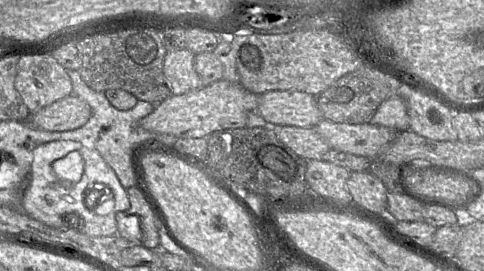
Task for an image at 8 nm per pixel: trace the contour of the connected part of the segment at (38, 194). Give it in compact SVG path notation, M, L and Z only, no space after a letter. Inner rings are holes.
M72 140L49 142L34 149L21 210L35 220L56 229L76 227L89 236L112 236L117 234L116 214L129 208L126 189L97 150ZM101 208L110 213L98 213Z

